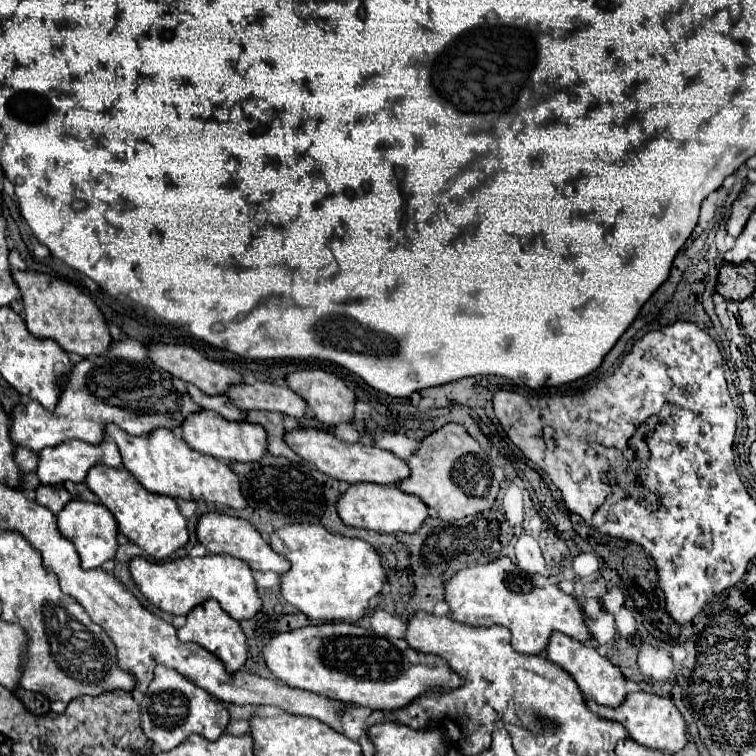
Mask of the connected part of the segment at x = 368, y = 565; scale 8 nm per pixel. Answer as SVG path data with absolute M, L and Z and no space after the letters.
M285 524L269 534L269 546L289 560L291 568L281 574L281 596L315 620L357 622L369 608L369 600L381 592L385 568L373 546L359 538L329 534L325 526Z

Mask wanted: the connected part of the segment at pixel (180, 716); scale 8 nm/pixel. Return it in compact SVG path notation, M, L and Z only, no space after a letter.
M157 666L155 678L149 684L141 700L141 726L145 736L159 748L171 750L185 742L189 734L199 734L207 740L217 740L229 722L229 712L225 704L199 686L193 686L185 676L169 670L167 666Z

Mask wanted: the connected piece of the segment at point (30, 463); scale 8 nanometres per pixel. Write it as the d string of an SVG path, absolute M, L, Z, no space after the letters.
M17 448L15 450L15 464L19 466L19 470L23 474L27 472L33 472L35 466L37 466L37 460L39 460L39 454L29 450L29 448Z

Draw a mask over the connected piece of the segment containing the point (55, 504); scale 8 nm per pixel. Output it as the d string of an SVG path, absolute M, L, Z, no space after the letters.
M37 486L35 490L35 502L49 508L53 514L59 514L59 510L71 500L69 492L65 490L65 486Z

